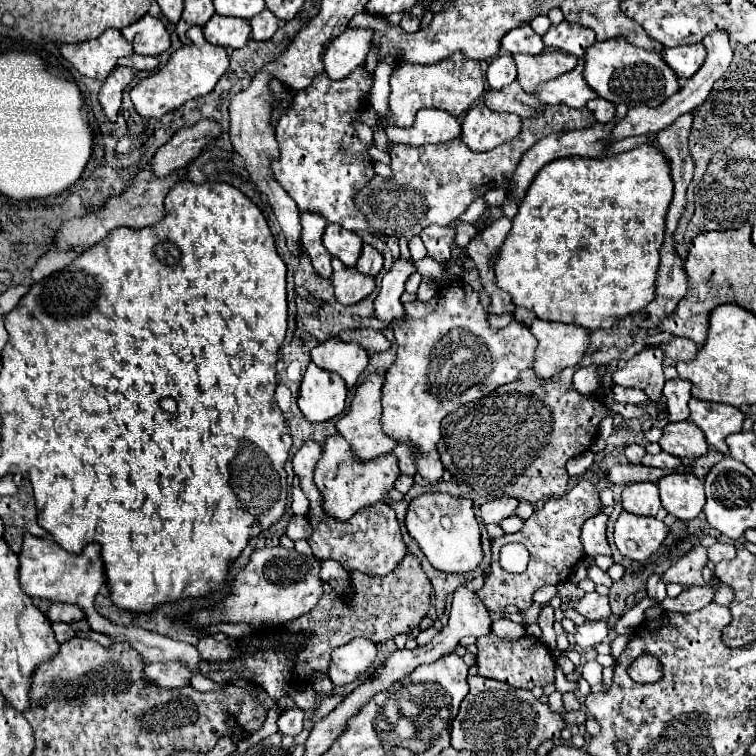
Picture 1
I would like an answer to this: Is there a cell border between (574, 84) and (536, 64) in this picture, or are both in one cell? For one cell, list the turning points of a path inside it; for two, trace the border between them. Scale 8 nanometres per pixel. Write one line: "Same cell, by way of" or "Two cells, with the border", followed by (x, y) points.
Two cells, with the border (532, 94), (539, 85), (575, 69), (580, 60)

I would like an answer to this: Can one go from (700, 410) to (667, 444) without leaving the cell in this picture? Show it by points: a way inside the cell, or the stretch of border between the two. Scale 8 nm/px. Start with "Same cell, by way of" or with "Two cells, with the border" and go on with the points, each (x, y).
Two cells, with the border (690, 420), (705, 434), (705, 439), (710, 448)

